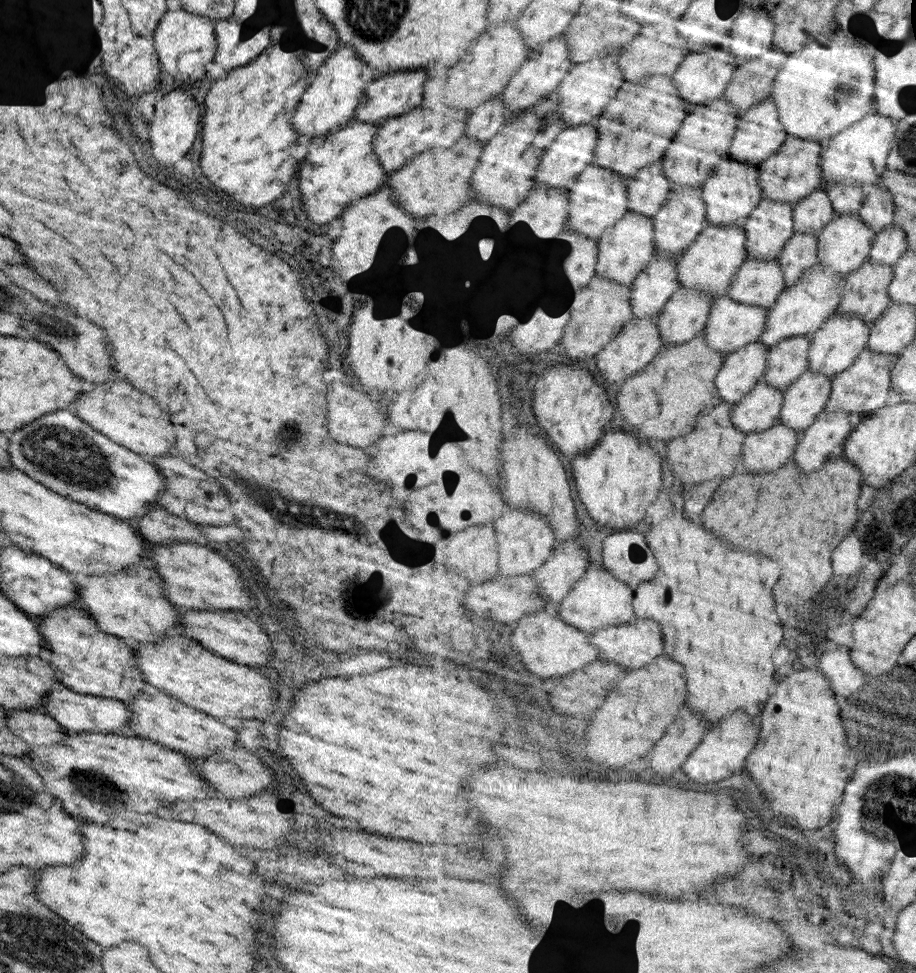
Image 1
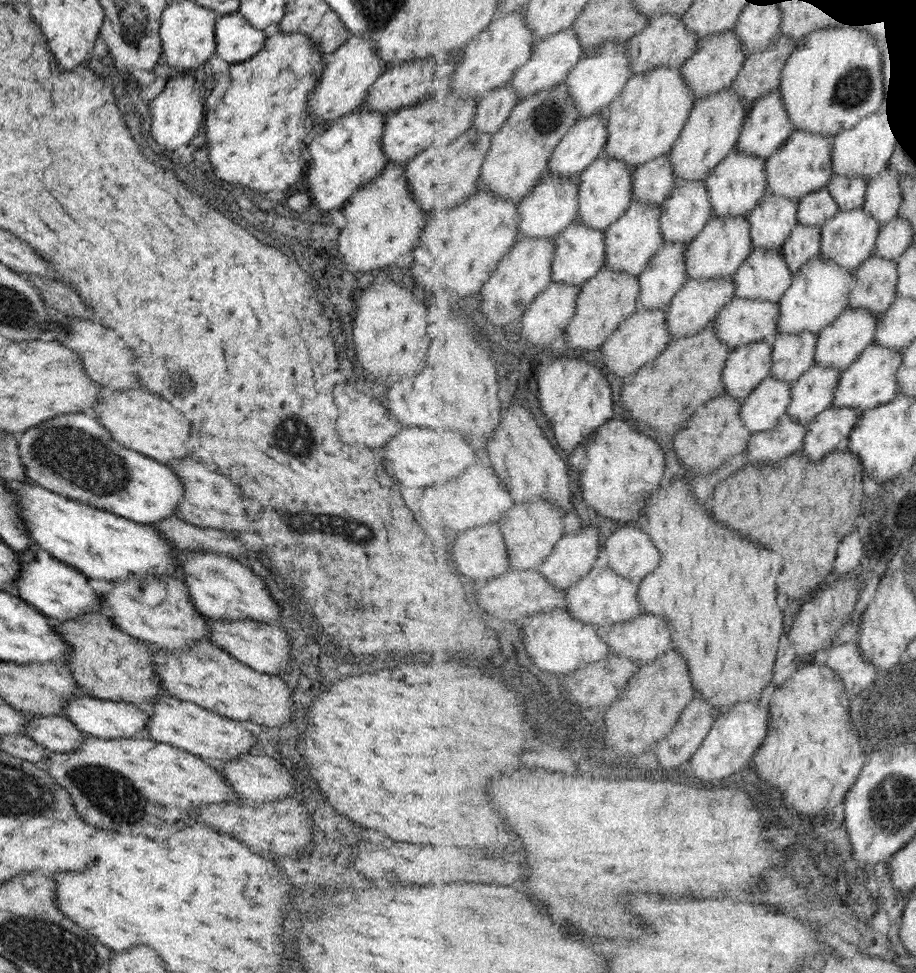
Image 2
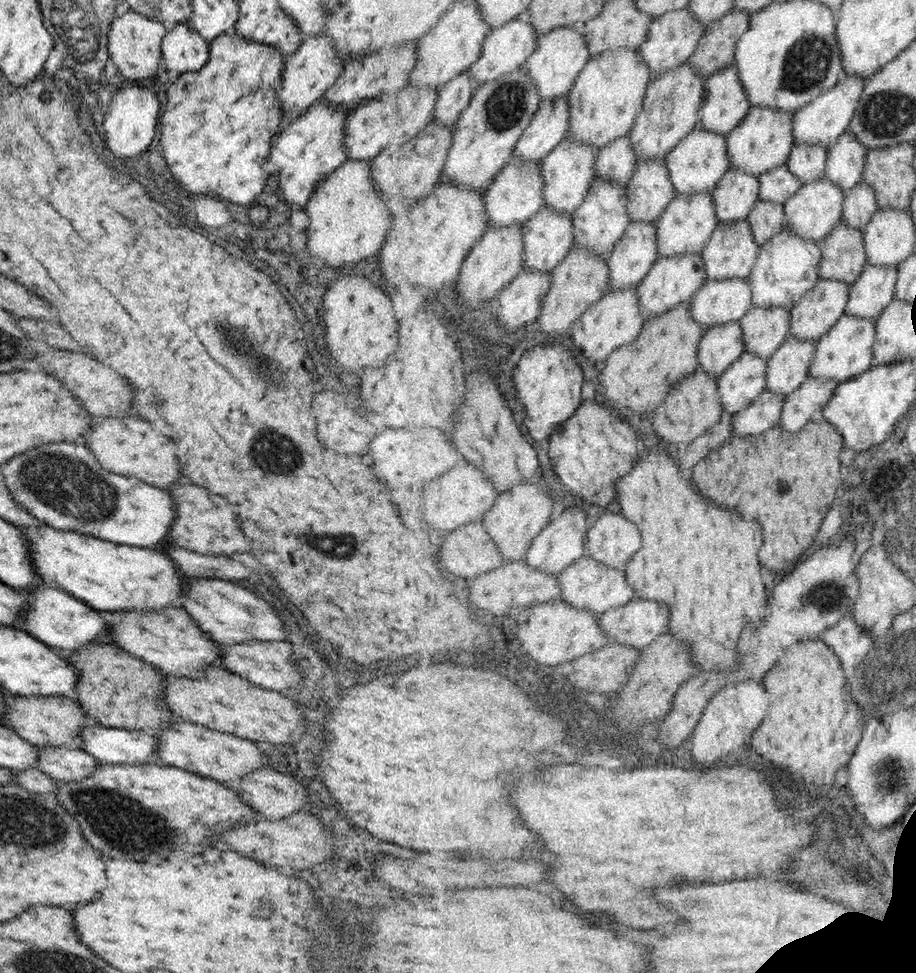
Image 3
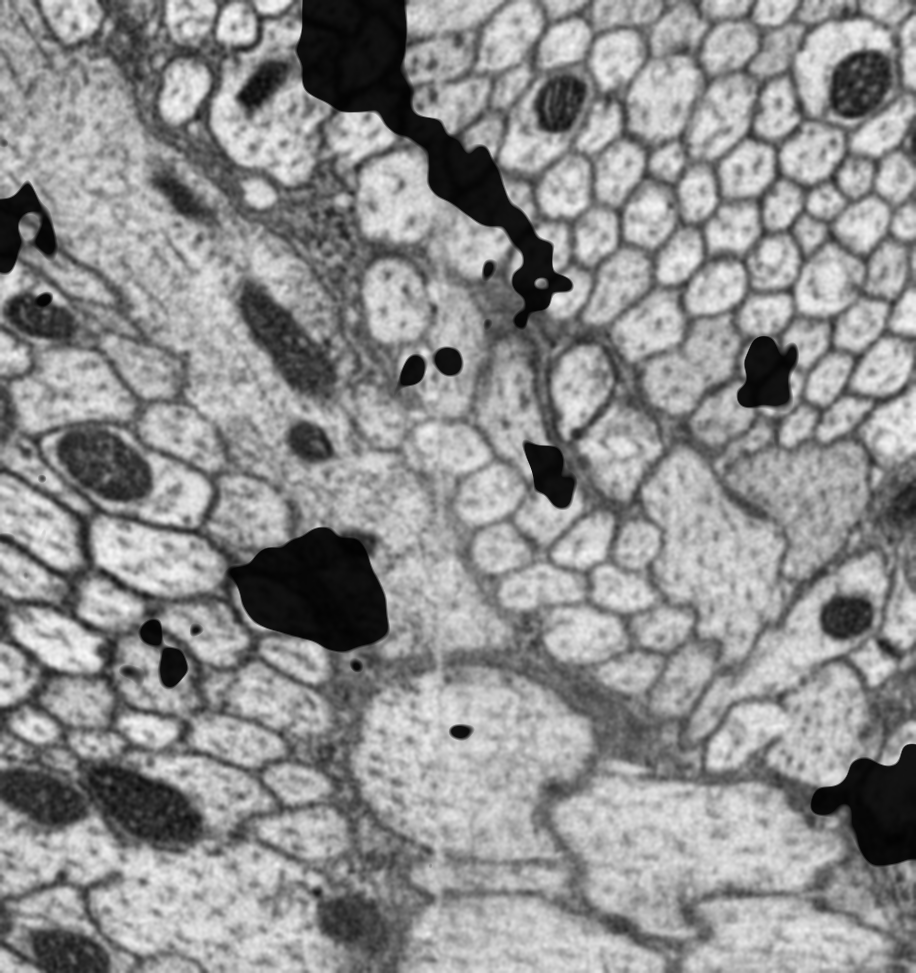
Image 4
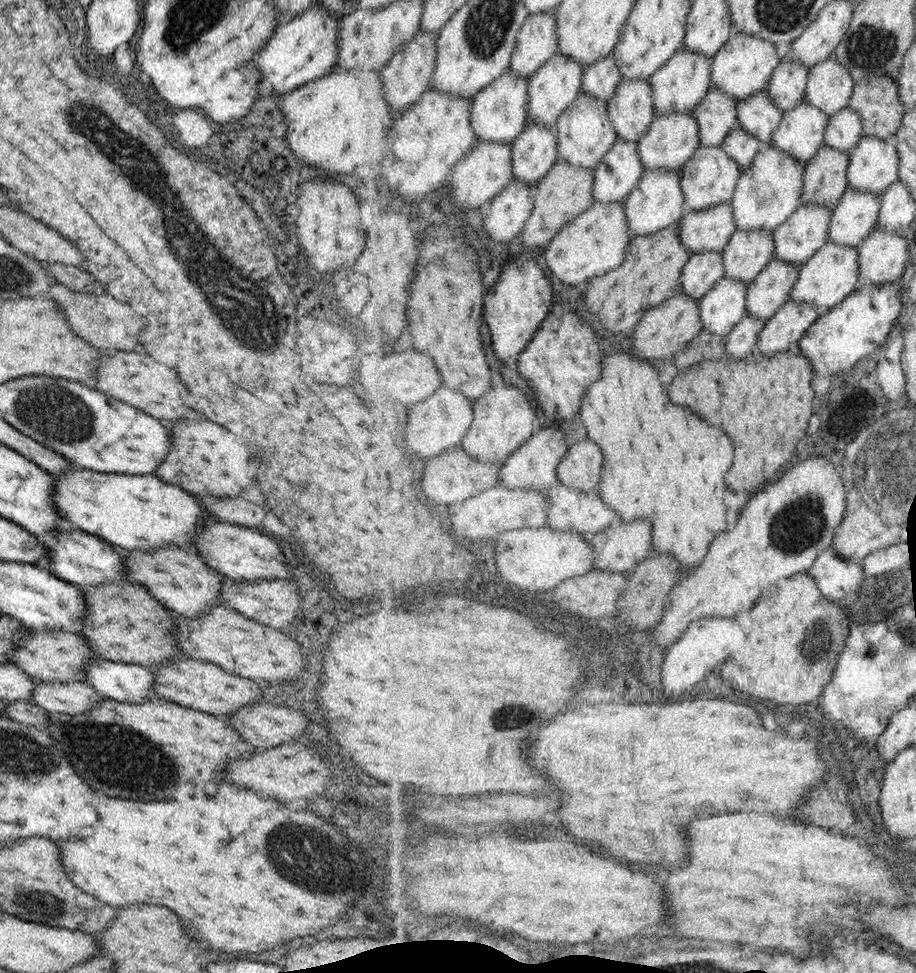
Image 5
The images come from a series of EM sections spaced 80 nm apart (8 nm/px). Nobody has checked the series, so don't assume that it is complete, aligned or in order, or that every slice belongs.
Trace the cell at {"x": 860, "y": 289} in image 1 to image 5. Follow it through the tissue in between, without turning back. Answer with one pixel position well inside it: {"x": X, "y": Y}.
{"x": 827, "y": 178}

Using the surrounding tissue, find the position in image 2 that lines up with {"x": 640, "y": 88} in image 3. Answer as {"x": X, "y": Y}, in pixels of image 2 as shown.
{"x": 689, "y": 100}

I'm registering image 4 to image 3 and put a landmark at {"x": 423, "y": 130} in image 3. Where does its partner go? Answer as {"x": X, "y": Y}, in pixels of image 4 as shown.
{"x": 470, "y": 128}

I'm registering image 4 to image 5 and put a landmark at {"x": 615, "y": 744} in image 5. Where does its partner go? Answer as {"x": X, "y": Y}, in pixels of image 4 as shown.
{"x": 661, "y": 820}

